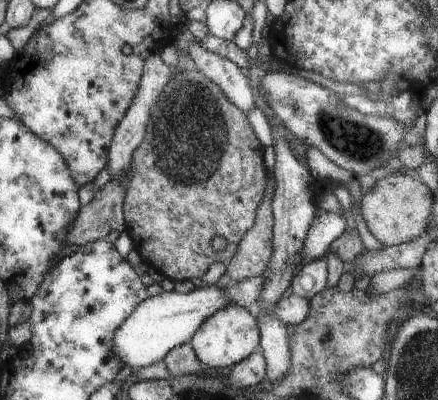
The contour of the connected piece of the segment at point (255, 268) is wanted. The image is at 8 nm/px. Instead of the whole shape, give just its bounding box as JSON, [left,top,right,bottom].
[224,175,274,282]

